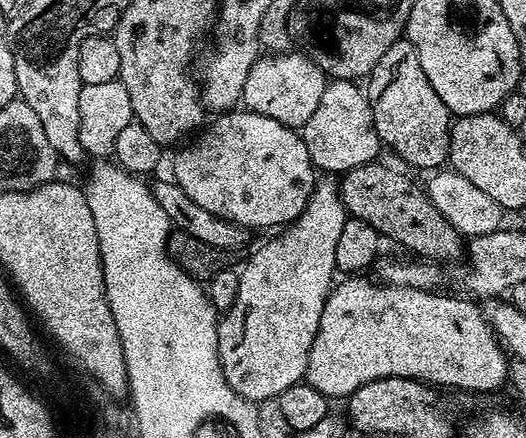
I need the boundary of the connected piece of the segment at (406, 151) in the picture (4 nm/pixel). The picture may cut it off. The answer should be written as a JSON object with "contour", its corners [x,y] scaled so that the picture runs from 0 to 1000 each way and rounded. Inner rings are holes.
{"contour":[[[772,84],[740,103],[732,130],[717,139],[694,189],[698,224],[709,249],[709,285],[730,338],[753,345],[785,381],[835,386],[852,370],[857,352],[857,283],[861,265],[846,231],[831,221],[800,139],[793,112]],[[700,187],[700,189],[698,189]]]}

